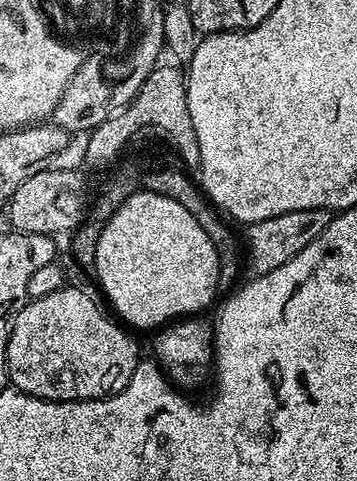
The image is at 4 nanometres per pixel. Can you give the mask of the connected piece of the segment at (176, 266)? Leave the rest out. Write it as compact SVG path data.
M152 190L133 192L100 230L94 240L95 270L109 304L129 327L137 326L140 330L148 330L151 326L160 328L173 320L199 315L199 310L206 309L212 297L218 294L218 252L206 228L202 228L202 224L198 224L198 220L194 220L178 200L170 200L170 196L162 196Z

